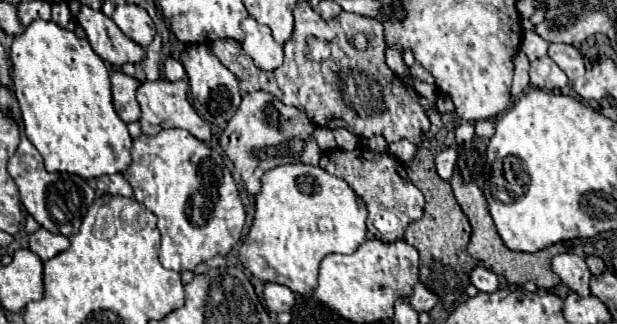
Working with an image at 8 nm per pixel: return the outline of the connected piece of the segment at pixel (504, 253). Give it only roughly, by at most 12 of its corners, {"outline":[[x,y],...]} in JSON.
{"outline":[[452,178],[472,224],[468,254],[510,284],[552,290],[554,244],[534,254],[504,246],[476,184]]}

